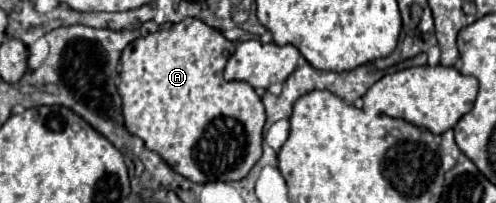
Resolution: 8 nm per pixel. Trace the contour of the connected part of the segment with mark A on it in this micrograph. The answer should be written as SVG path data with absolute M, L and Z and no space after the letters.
M185 18L171 28L137 38L121 54L119 96L123 100L121 114L125 128L129 134L139 136L145 146L157 152L177 174L193 180L195 184L243 180L261 158L265 108L247 82L225 82L223 68L233 52L235 44L219 30L197 18Z

